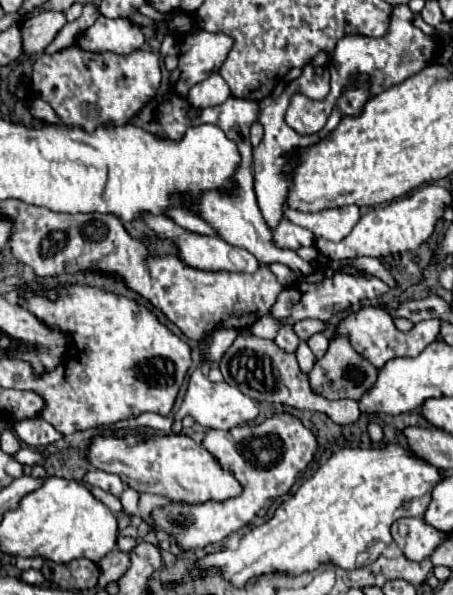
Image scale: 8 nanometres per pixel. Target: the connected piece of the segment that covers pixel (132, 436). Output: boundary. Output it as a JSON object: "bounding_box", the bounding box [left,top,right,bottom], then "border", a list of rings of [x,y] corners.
{"bounding_box":[86,432,242,504],"border":[[[124,432],[94,436],[86,448],[86,460],[102,472],[118,474],[124,484],[136,492],[160,494],[170,500],[194,504],[206,500],[226,500],[242,492],[238,480],[230,472],[224,472],[208,450],[182,434],[162,436],[158,432]]]}

